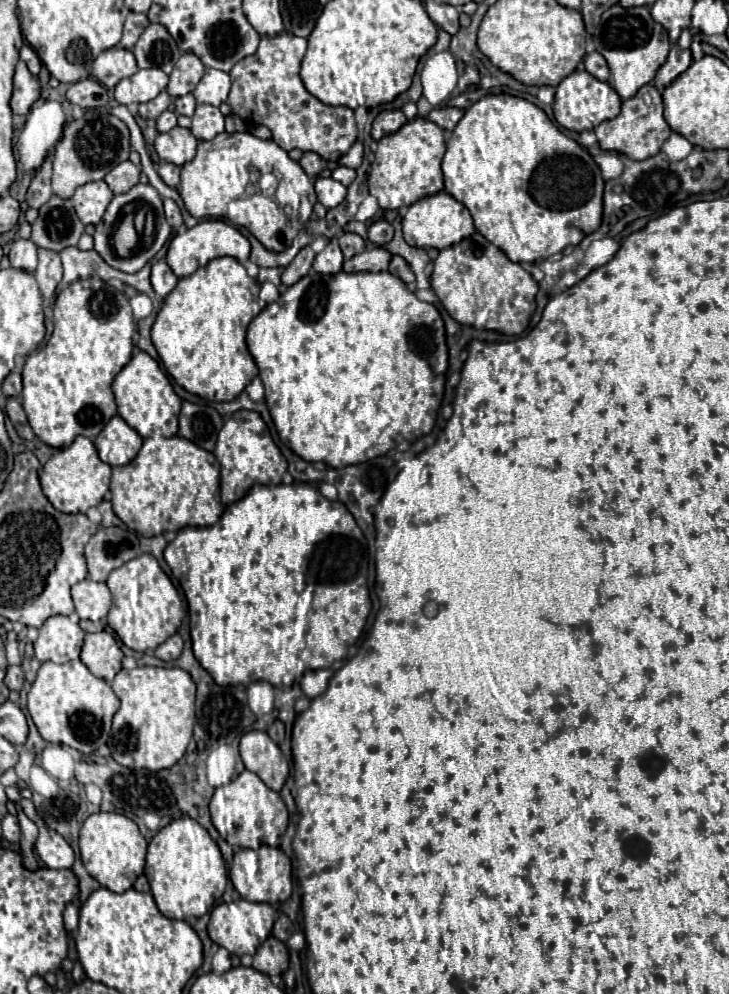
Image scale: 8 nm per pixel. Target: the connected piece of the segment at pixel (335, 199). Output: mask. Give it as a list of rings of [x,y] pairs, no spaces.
[[[318,177],[316,179],[316,195],[318,195],[318,201],[326,209],[330,209],[330,207],[340,205],[346,199],[346,187],[340,181],[336,181],[336,179]]]

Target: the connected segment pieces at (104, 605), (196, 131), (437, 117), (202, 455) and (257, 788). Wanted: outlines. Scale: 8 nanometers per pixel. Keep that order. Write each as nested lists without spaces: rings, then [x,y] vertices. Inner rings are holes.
[[[84,579],[72,587],[74,607],[80,619],[102,621],[110,611],[110,591],[106,583],[96,583],[92,579]]]
[[[198,105],[192,117],[192,135],[200,141],[214,139],[224,133],[224,115],[214,105]]]
[[[436,107],[430,111],[428,119],[438,127],[442,127],[444,131],[452,131],[456,123],[462,119],[462,111],[456,107]]]
[[[148,437],[144,439],[144,445],[140,453],[134,457],[132,463],[124,467],[112,469],[112,507],[114,513],[122,519],[122,523],[144,537],[154,537],[164,531],[178,531],[180,527],[208,527],[218,523],[224,507],[218,501],[220,491],[220,463],[214,459],[210,451],[204,451],[182,437]]]
[[[242,771],[232,783],[216,789],[210,801],[210,819],[226,843],[240,849],[258,849],[264,841],[269,846],[279,845],[289,822],[289,813],[282,797],[276,791],[270,791],[256,773]]]

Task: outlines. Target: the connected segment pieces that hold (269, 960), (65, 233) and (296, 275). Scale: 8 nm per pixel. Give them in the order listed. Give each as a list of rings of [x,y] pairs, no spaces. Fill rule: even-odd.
[[[270,935],[270,937],[266,939],[266,942],[260,945],[260,949],[258,949],[258,951],[256,951],[256,955],[254,955],[254,969],[256,969],[256,971],[266,973],[268,977],[282,975],[282,973],[284,973],[282,970],[286,970],[288,964],[287,954],[286,957],[284,957],[284,953],[283,955],[281,954],[281,948],[284,947],[286,947],[286,945],[284,945],[282,941],[278,941],[276,937],[272,937],[272,935]],[[270,947],[274,947],[273,952]]]
[[[52,197],[38,211],[38,219],[32,223],[32,241],[50,251],[62,251],[74,247],[84,233],[84,225],[78,219],[70,199]]]
[[[312,247],[300,249],[300,253],[294,257],[294,261],[284,269],[284,273],[282,273],[282,283],[284,283],[286,287],[290,287],[290,285],[294,285],[298,279],[306,277],[308,271],[310,271],[310,267],[312,267],[312,263],[314,263],[314,257],[316,257],[316,253],[312,251]]]

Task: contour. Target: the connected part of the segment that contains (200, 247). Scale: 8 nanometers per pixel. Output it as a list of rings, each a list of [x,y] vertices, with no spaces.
[[[202,221],[196,227],[186,229],[184,233],[178,233],[172,237],[168,245],[168,253],[166,253],[166,263],[174,271],[176,277],[188,277],[198,267],[206,267],[208,261],[216,257],[226,257],[226,255],[238,259],[240,263],[246,263],[250,255],[248,239],[236,227],[228,225],[226,221]]]

